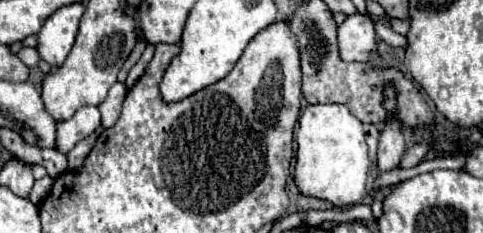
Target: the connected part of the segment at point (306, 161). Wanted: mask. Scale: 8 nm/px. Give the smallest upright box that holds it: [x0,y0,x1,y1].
[296,104,370,206]

